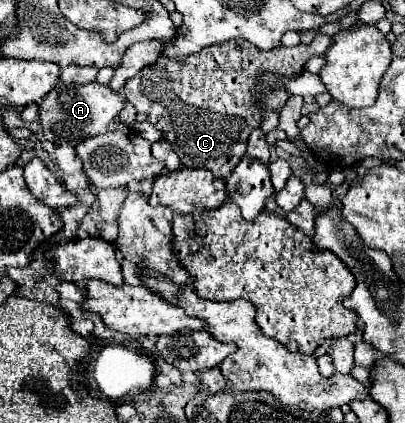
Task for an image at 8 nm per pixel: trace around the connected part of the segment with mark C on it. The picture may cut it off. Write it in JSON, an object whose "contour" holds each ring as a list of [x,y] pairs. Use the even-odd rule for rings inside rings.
{"contour":[[[316,35],[310,45],[296,45],[296,47],[278,47],[272,51],[262,51],[254,47],[252,43],[244,39],[230,39],[220,45],[204,47],[200,53],[190,55],[186,59],[168,59],[166,55],[160,55],[156,63],[146,65],[142,71],[138,71],[136,77],[128,79],[124,85],[124,95],[126,99],[134,105],[138,113],[146,113],[148,121],[162,133],[162,139],[172,145],[172,151],[180,157],[184,167],[200,167],[212,171],[216,179],[226,179],[232,169],[240,163],[242,155],[246,153],[246,141],[252,129],[256,129],[262,123],[264,111],[274,111],[280,113],[284,103],[288,101],[290,93],[284,89],[284,83],[276,81],[270,87],[270,95],[260,103],[254,97],[254,89],[260,83],[262,73],[276,73],[280,79],[296,77],[298,71],[304,67],[304,63],[310,57],[324,55],[330,45],[328,35]]]}

